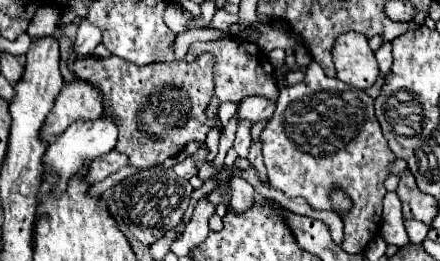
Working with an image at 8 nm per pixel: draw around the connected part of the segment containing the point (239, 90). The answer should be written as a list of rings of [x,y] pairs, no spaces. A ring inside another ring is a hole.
[[[222,37],[216,41],[196,41],[190,45],[186,53],[186,61],[196,59],[202,53],[212,53],[216,57],[214,63],[214,97],[206,109],[206,117],[218,119],[218,107],[225,101],[232,101],[238,105],[242,99],[260,95],[268,101],[278,101],[278,87],[274,87],[274,67],[268,61],[268,55],[252,41],[242,37]]]

